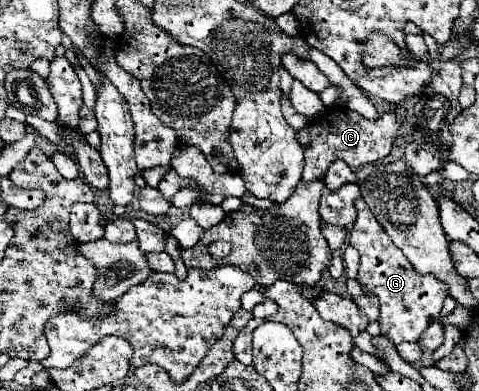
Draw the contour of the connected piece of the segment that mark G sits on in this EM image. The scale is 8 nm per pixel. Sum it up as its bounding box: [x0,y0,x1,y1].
[348,200,448,344]

